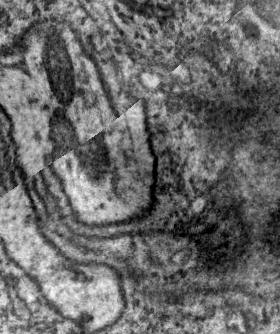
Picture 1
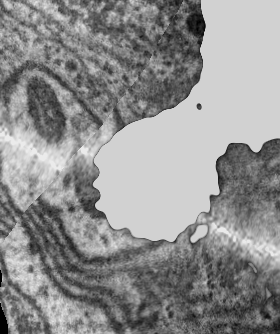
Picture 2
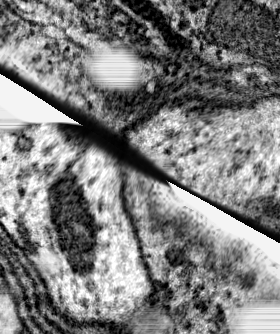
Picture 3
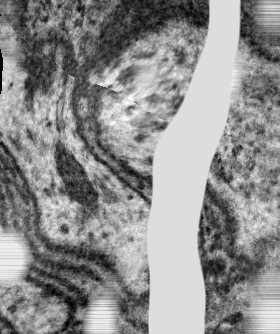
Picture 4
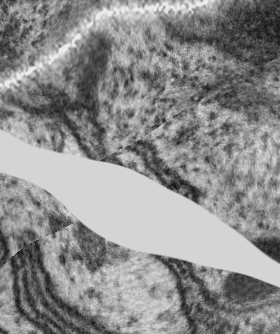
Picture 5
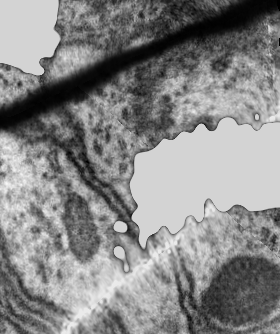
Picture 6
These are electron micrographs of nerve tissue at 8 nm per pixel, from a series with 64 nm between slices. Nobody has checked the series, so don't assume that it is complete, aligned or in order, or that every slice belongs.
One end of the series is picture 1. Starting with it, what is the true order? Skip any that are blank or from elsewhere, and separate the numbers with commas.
1, 2, 3, 4, 5, 6

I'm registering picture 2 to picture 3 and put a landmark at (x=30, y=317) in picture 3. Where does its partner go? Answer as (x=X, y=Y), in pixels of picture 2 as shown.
(x=53, y=280)

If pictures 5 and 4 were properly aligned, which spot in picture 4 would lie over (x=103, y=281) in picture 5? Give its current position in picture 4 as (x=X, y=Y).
(x=105, y=232)

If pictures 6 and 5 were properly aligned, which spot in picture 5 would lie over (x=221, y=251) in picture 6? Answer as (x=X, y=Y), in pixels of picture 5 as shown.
(x=241, y=224)

